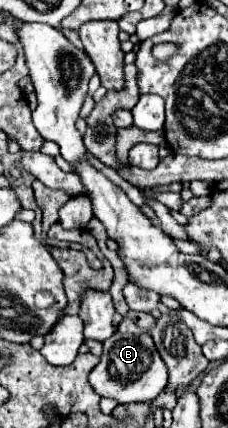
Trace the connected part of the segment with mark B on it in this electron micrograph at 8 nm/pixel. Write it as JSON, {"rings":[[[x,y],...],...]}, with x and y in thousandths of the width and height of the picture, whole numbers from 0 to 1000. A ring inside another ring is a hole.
{"rings":[[[500,776],[456,799],[456,822],[439,850],[395,869],[395,897],[439,925],[474,925],[518,935],[526,944],[579,939],[667,939],[737,893],[737,860],[649,776],[623,780],[535,780]]]}

